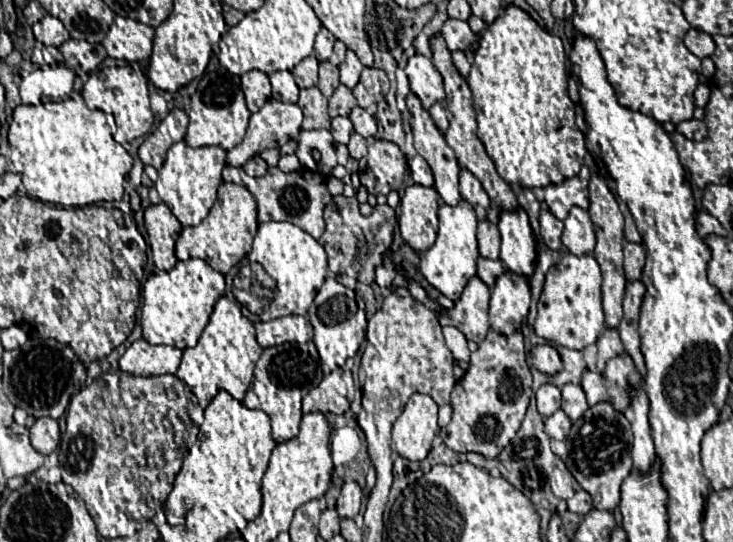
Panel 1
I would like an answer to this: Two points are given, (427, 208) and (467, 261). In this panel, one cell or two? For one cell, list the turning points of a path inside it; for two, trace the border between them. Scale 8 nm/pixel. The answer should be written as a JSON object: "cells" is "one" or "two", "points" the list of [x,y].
{"cells":"two","points":[[420,254],[424,253],[425,251],[427,251],[427,249],[430,249],[435,244],[438,231],[438,212],[441,201]]}

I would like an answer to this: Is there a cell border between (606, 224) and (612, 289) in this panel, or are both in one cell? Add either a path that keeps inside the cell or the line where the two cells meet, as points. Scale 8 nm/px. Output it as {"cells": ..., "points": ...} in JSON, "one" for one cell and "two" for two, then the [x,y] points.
{"cells":"one","points":[[618,271],[615,290]]}

